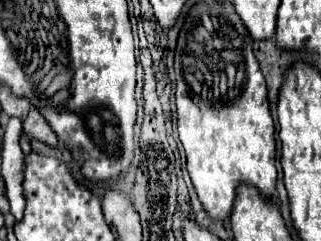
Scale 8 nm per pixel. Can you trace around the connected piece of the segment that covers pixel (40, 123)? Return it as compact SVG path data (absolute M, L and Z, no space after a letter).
M36 108L30 110L28 118L24 120L24 134L30 136L30 138L36 138L48 146L58 146L58 138L56 134L50 130L48 122L38 114Z

